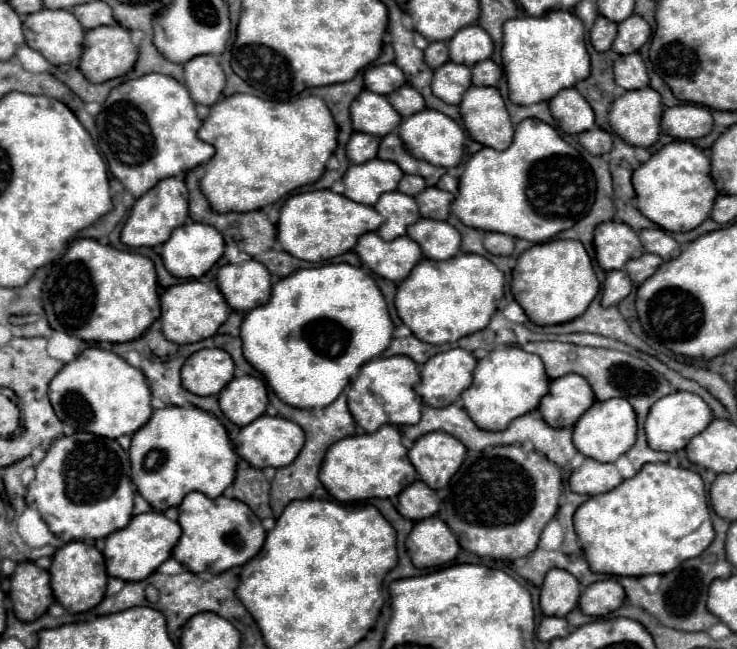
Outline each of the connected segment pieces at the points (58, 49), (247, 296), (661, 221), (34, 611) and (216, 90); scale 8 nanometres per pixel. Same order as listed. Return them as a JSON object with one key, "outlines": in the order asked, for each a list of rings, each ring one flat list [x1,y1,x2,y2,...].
{"outlines":[[[40,9,26,17,24,37,52,65,68,65,80,59,84,27,66,9]],[[248,259,240,265,220,267,216,279,224,299,236,311,248,311,256,305,264,305,272,289,272,277,268,269,254,259]],[[672,141,666,147,662,147,658,153,650,157,650,161,642,163,634,175,632,183,636,189,636,207,640,209,642,215,646,215,650,221,654,221,658,227,666,231,692,231,696,229,702,221,710,217,714,199,718,195,714,181,710,177,710,159,704,155,700,147,694,147,690,141]],[[32,561,18,563,10,577,10,601,20,621,36,621,42,617,54,603,48,571,38,571,38,565]],[[212,55,194,57,184,65,184,81,194,103,214,105,226,85,224,71]]]}

